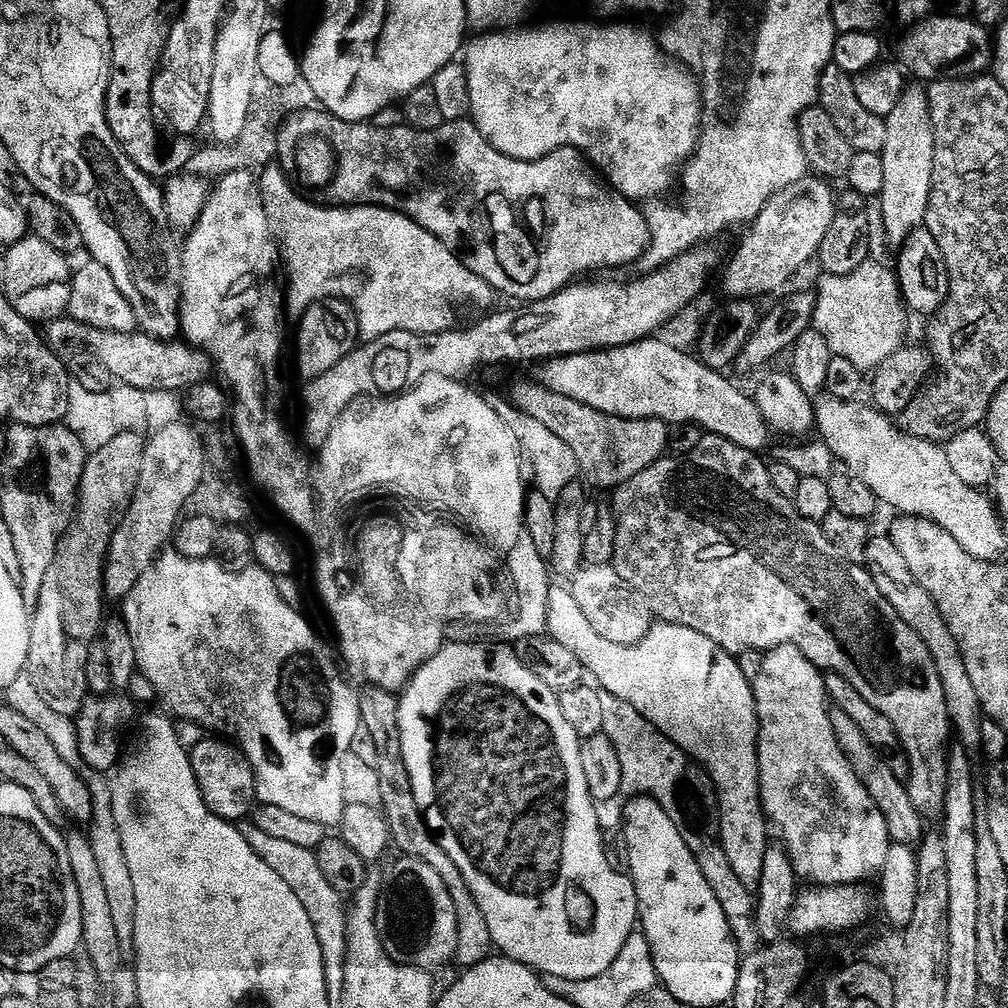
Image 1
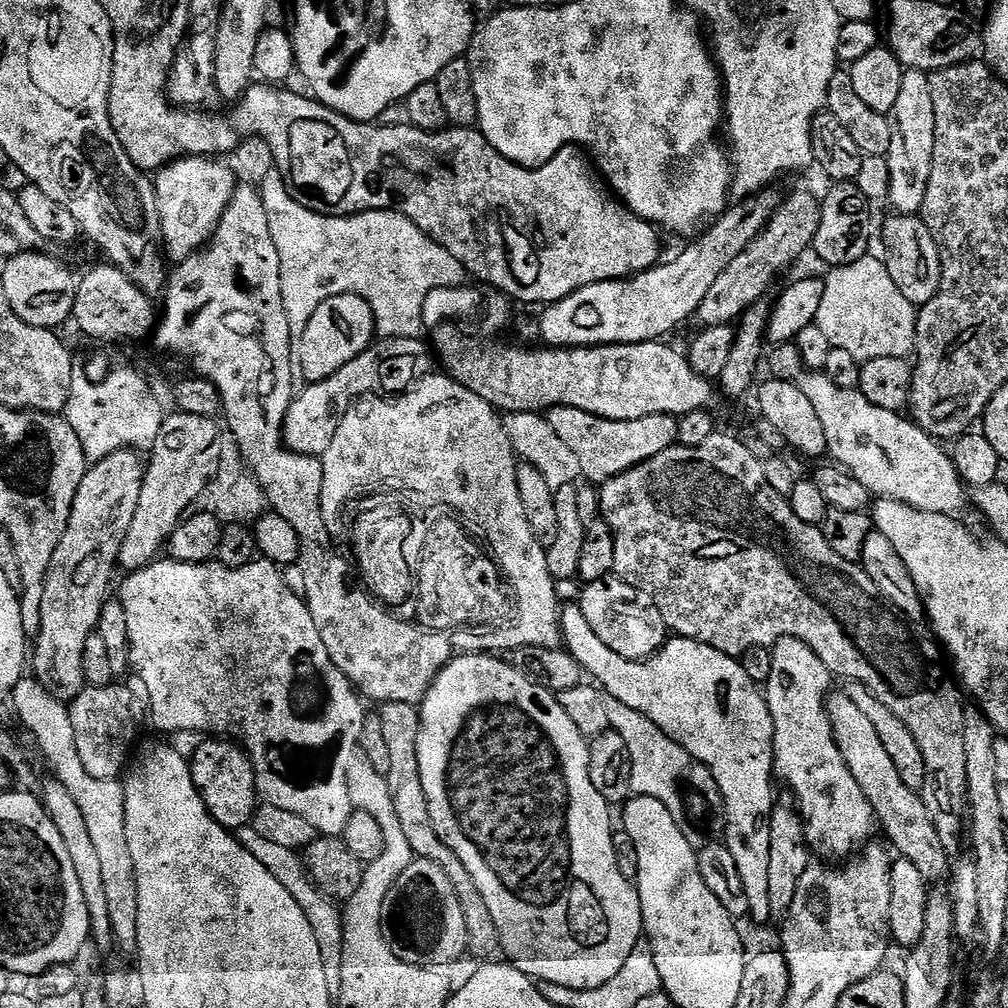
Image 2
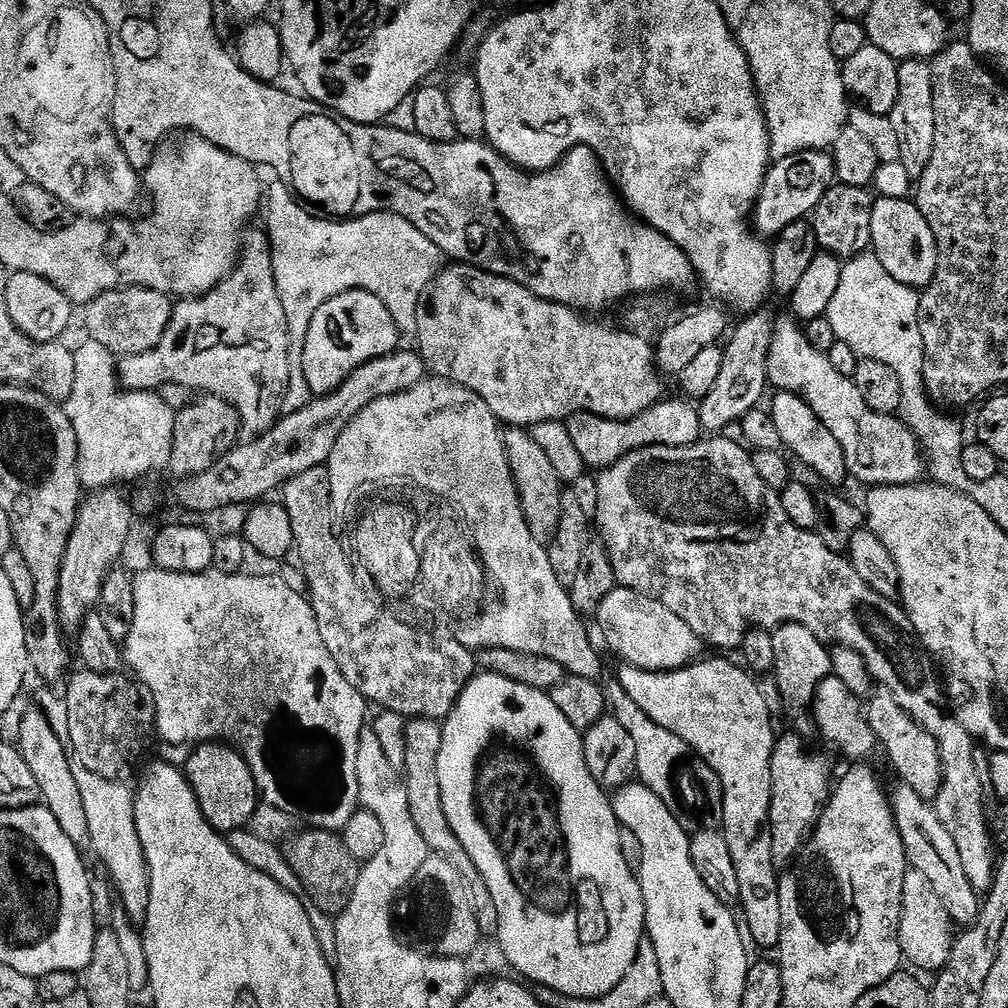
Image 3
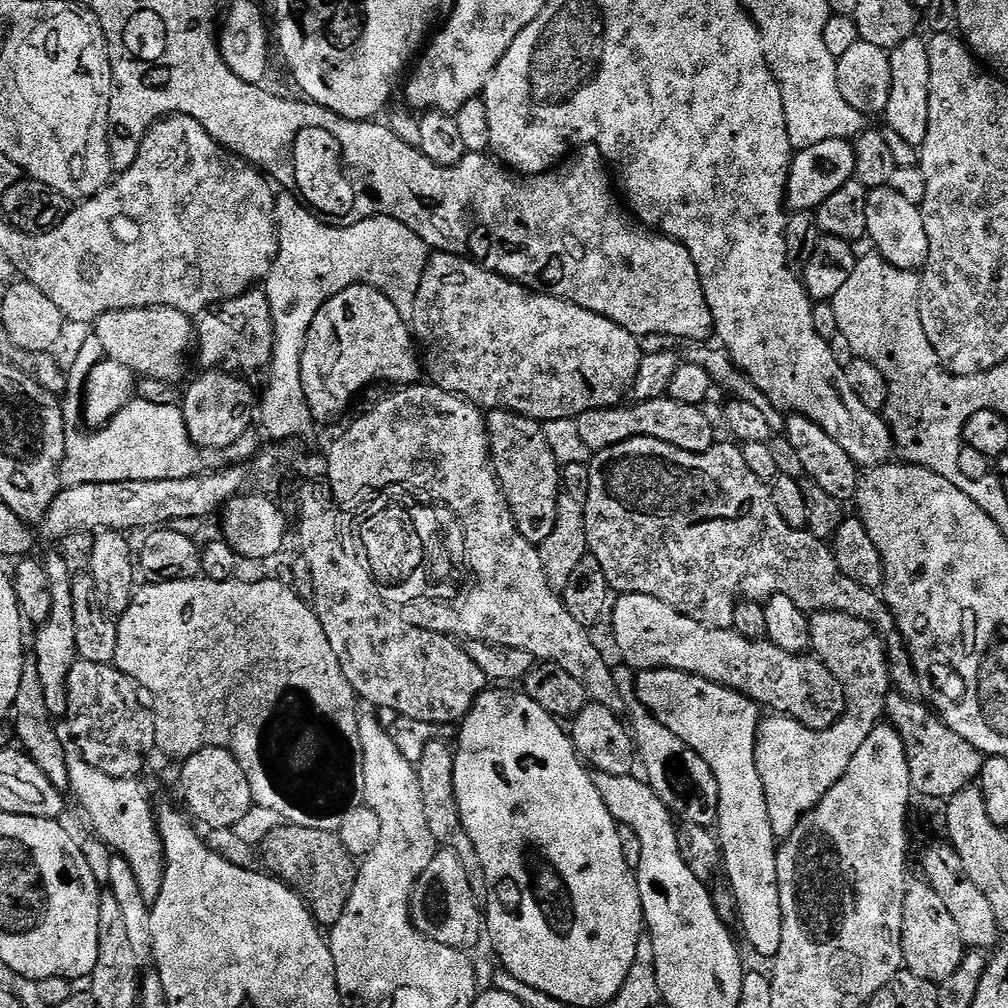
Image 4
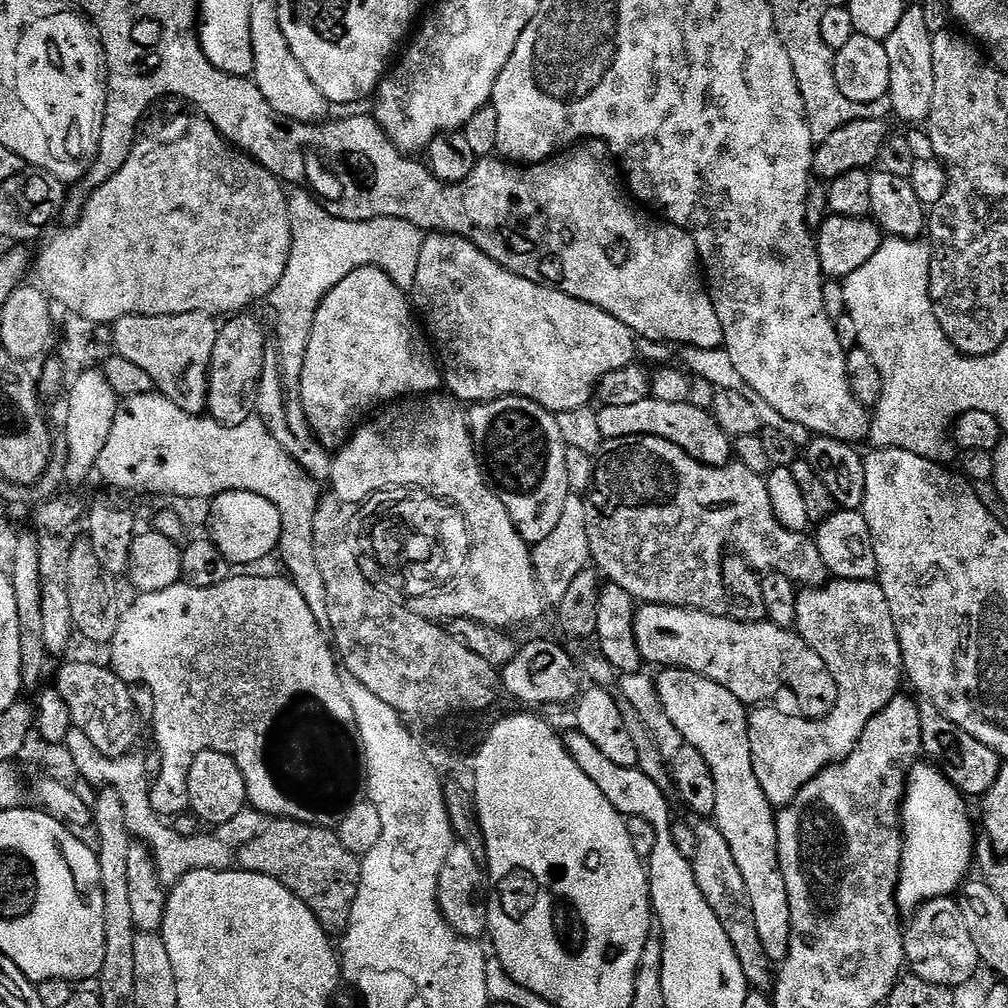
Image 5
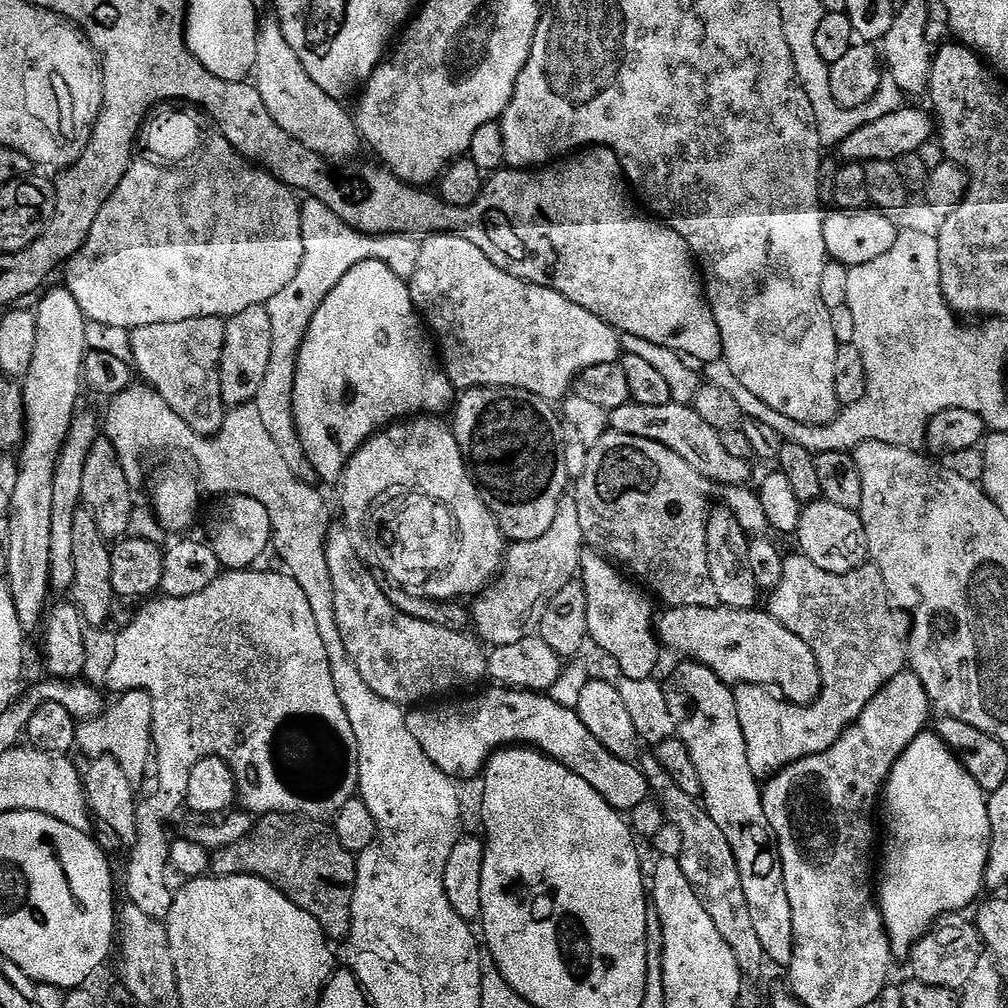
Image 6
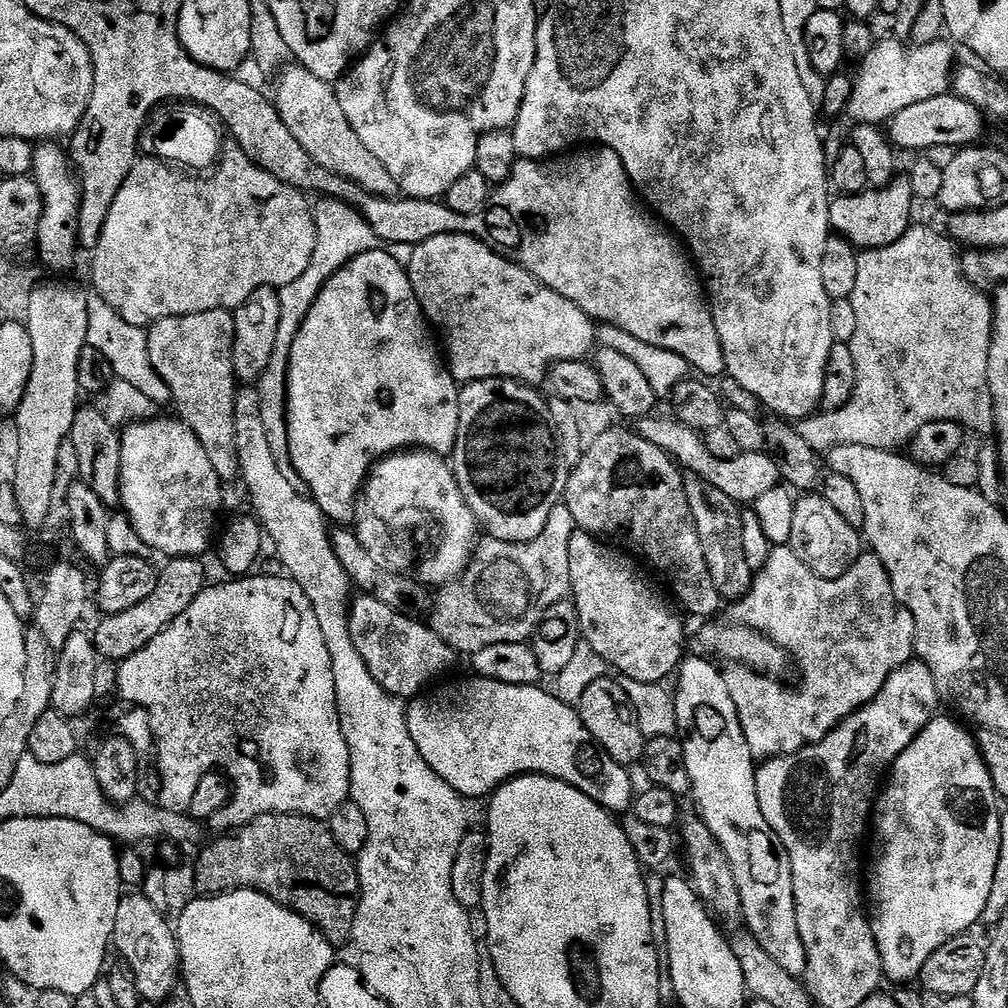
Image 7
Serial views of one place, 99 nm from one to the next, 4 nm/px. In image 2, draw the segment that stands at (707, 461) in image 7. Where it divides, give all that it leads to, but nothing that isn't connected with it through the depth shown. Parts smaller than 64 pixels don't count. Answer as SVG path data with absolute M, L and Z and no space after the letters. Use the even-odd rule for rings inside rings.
M558 406L548 409L546 419L550 430L554 430L570 450L574 450L581 477L595 486L662 454L662 450L677 447L679 438L679 419L666 414L650 414L650 418L633 420L607 420L586 414L586 410L574 410L574 406Z

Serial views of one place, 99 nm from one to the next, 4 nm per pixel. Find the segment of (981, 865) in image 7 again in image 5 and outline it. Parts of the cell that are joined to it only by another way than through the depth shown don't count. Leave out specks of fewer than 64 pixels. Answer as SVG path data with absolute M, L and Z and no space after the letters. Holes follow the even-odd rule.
M928 762L912 765L908 786L904 790L904 849L900 859L900 880L896 884L896 906L901 913L915 912L925 900L951 897L965 883L968 867L974 864L976 838L972 834L972 820L964 803L965 797L938 768Z

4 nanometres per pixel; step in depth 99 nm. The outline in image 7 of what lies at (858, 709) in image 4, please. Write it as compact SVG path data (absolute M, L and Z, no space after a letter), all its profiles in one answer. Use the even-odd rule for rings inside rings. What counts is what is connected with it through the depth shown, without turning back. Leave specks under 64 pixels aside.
M791 546L773 547L772 552L766 558L766 562L753 575L750 590L740 600L735 601L731 608L731 619L735 623L748 624L754 630L762 633L763 636L770 637L775 644L788 651L789 657L794 661L794 668L800 671L800 685L797 688L787 688L786 685L780 684L784 682L779 679L755 672L753 668L748 668L745 664L729 663L723 669L724 681L728 693L730 693L730 698L734 702L734 710L738 710L738 722L742 726L742 734L746 734L746 746L750 746L753 757L760 762L770 760L774 756L795 756L797 752L807 748L808 745L817 744L819 740L829 736L851 712L856 712L862 705L871 702L882 690L882 686L886 686L890 674L894 674L894 670L898 670L902 665L913 659L916 651L914 618L908 613L907 608L896 601L896 595L890 586L890 578L886 574L882 562L876 557L876 553L871 550L861 554L854 562L854 566L850 566L850 570L846 570L846 574L842 574L838 578L822 578L821 576L815 576L809 570L806 562L802 562L802 558L798 558L798 554Z

